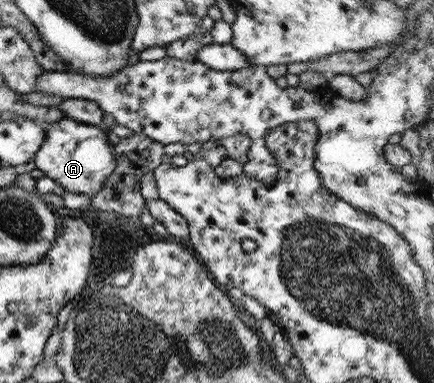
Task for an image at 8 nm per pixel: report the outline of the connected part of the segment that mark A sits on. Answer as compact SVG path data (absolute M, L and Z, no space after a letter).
M67 117L49 122L43 142L32 158L35 169L55 181L63 190L91 198L101 190L103 181L112 174L116 165L113 145L107 141L106 135L107 132L100 126L75 122Z

